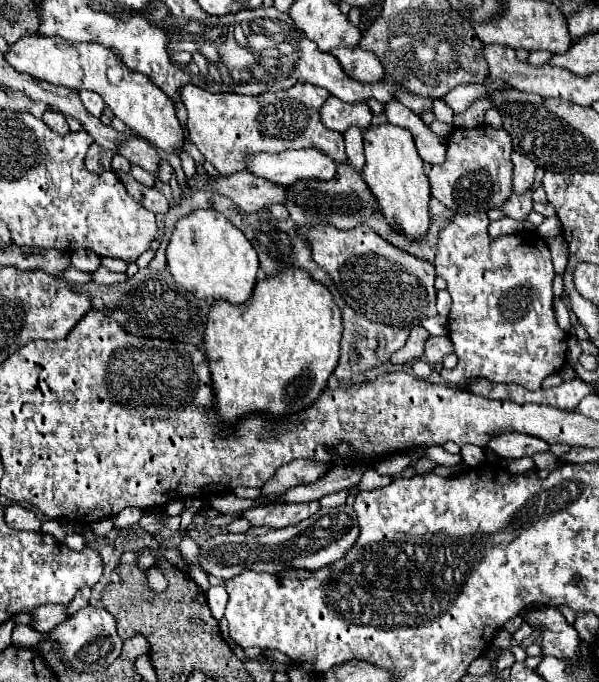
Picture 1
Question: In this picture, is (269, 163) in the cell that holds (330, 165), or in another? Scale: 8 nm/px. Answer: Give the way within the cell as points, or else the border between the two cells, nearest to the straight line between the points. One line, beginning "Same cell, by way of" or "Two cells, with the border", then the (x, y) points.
Same cell, by way of (330, 164)

